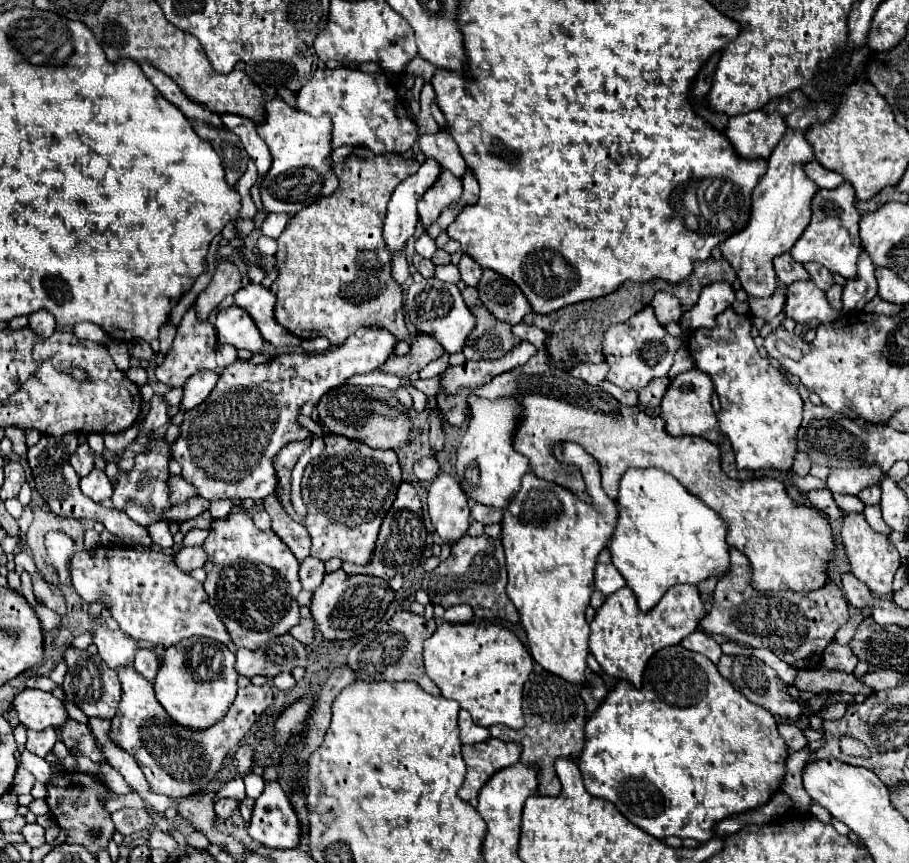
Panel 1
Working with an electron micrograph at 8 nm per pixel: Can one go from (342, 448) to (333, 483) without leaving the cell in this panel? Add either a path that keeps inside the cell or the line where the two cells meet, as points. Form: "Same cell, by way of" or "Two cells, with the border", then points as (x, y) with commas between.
Same cell, by way of (327, 478)

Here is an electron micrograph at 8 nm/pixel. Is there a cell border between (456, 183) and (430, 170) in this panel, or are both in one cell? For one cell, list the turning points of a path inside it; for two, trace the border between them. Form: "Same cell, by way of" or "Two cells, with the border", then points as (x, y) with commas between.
Two cells, with the border (419, 219), (418, 202), (435, 185), (443, 169)

